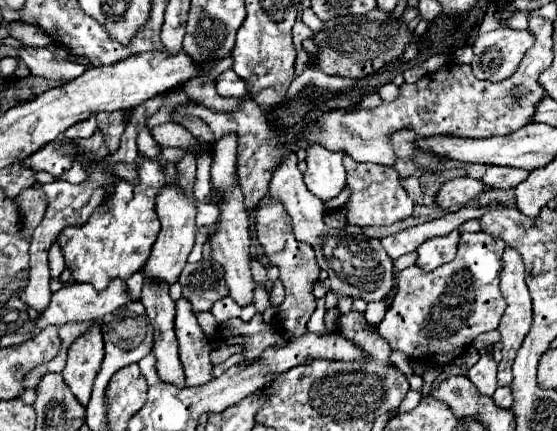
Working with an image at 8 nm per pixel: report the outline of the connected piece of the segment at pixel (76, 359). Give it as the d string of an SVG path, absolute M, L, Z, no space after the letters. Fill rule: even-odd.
M94 322L86 334L72 342L68 348L66 368L62 370L64 382L70 386L72 394L82 406L88 406L92 384L104 358L104 342L98 324L100 322Z

